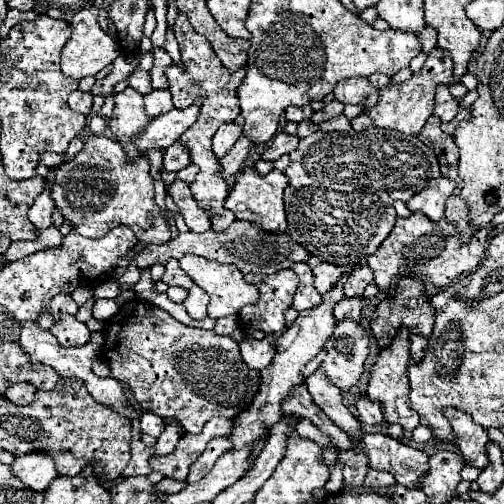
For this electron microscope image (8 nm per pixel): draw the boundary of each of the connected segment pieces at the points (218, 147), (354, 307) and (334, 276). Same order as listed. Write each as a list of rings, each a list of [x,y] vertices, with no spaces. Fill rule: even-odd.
[[[222,124],[212,138],[212,150],[214,150],[216,158],[226,156],[226,152],[234,146],[234,142],[236,142],[236,138],[240,138],[240,134],[242,134],[242,128],[238,124]]]
[[[342,298],[336,308],[334,308],[334,316],[336,320],[340,318],[352,318],[352,320],[360,320],[360,312],[362,312],[362,298]]]
[[[314,264],[314,286],[318,294],[326,294],[342,278],[342,270],[332,264]]]

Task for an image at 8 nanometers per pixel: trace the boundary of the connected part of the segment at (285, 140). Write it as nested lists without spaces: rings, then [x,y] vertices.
[[[278,132],[274,138],[272,138],[272,144],[266,146],[266,150],[260,154],[262,160],[268,160],[268,162],[274,162],[276,158],[280,158],[282,154],[288,154],[292,152],[296,146],[298,146],[298,136],[290,136],[286,132]]]

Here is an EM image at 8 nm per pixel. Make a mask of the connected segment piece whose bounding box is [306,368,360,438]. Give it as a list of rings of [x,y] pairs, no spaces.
[[[318,368],[314,370],[308,378],[306,378],[306,386],[308,392],[312,394],[314,402],[326,412],[326,416],[338,424],[342,430],[348,432],[350,438],[356,438],[356,434],[360,434],[360,422],[348,412],[348,408],[342,404],[342,396],[340,396],[340,388],[336,388],[336,384],[332,384],[324,370]]]

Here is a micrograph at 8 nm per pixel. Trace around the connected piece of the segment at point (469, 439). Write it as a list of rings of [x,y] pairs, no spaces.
[[[448,408],[446,418],[450,420],[454,434],[456,434],[456,446],[460,448],[466,464],[472,464],[476,468],[484,468],[488,466],[488,452],[486,452],[486,444],[490,442],[486,428],[478,426],[470,414]]]

